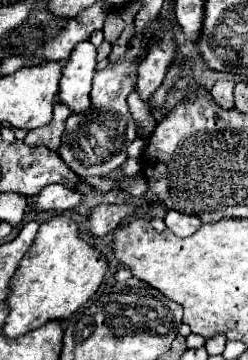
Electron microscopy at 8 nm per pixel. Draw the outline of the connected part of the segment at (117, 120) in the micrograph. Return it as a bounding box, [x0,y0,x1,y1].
[59,38,149,176]

